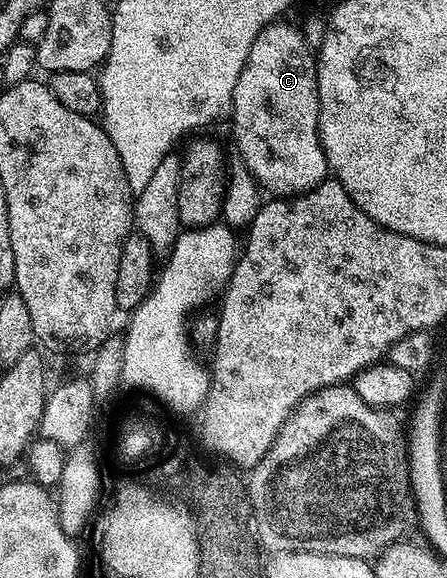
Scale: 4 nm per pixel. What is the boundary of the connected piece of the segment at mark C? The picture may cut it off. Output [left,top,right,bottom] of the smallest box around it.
[232,21,330,197]

